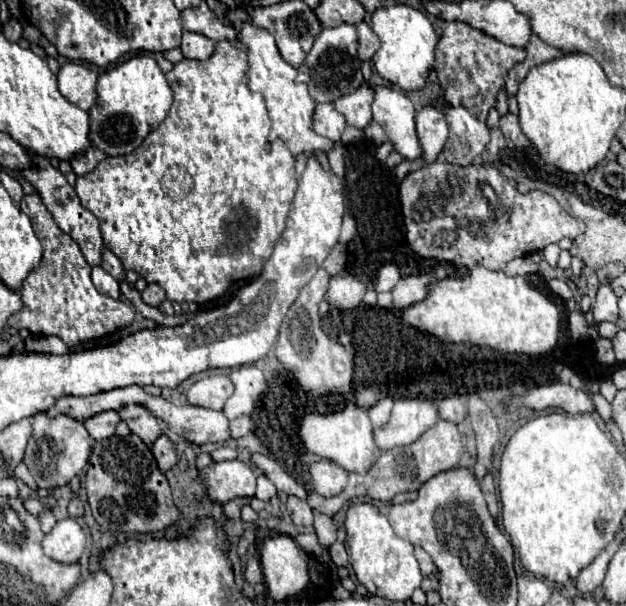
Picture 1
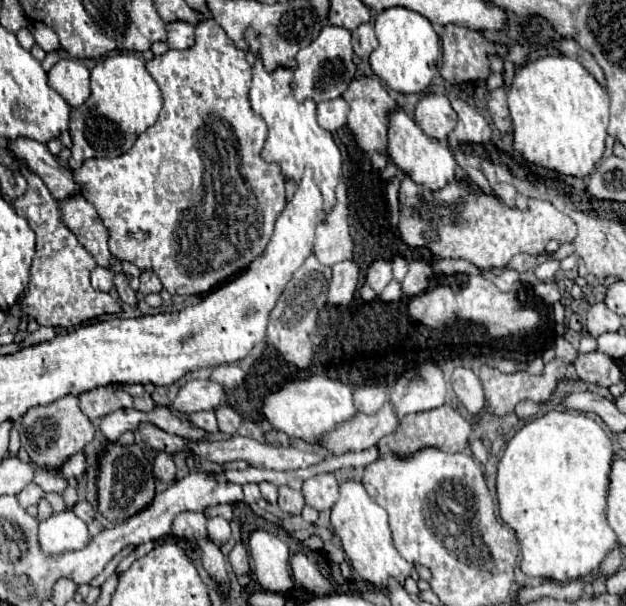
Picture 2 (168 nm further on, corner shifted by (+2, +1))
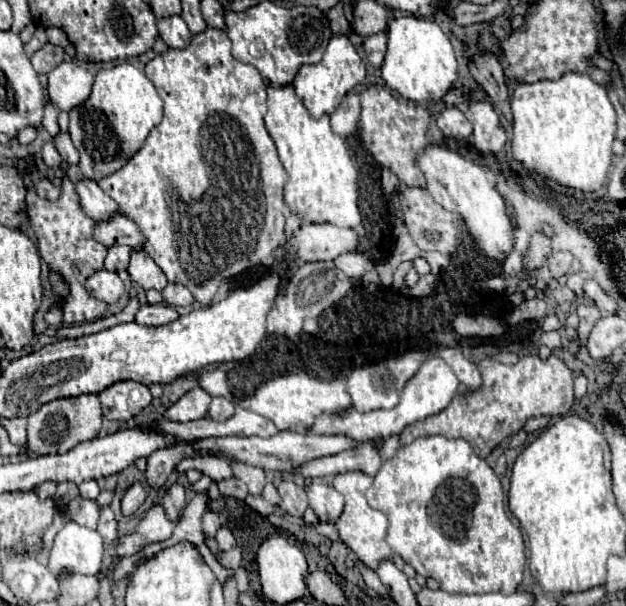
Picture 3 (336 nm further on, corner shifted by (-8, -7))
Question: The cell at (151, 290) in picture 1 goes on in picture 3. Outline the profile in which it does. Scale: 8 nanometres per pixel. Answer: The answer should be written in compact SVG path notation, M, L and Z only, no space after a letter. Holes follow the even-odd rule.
M133 249L131 251L131 263L129 263L129 275L135 283L139 283L143 289L157 289L163 291L163 287L167 285L167 279L163 275L163 271L155 265L155 261L143 253Z

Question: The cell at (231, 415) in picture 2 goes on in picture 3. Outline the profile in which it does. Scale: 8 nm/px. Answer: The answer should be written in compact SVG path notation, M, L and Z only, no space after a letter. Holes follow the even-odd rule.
M213 397L209 407L209 417L215 421L227 421L235 413L235 405L225 397Z

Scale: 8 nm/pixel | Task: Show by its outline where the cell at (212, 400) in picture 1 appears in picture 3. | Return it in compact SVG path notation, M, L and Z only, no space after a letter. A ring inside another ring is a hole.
M195 387L189 393L185 393L175 405L171 405L165 411L165 417L169 417L171 421L181 421L181 423L203 419L209 413L211 399L213 397L207 391L203 391L201 387Z

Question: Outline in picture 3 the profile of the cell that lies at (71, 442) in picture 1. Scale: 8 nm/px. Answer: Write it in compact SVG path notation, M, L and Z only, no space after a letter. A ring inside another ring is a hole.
M79 395L71 399L55 399L45 403L37 413L27 417L27 435L29 435L29 449L37 455L63 455L71 451L71 447L95 439L101 431L101 405L97 395Z

